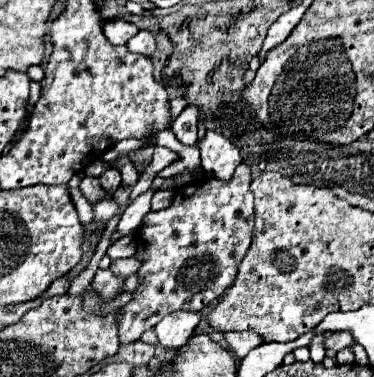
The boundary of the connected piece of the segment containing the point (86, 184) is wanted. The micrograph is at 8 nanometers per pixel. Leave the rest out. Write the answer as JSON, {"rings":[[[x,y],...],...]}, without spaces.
{"rings":[[[83,178],[81,184],[79,184],[81,192],[85,194],[85,198],[89,202],[95,202],[95,200],[101,200],[101,198],[111,198],[111,194],[107,194],[101,184],[99,184],[99,178]]]}

